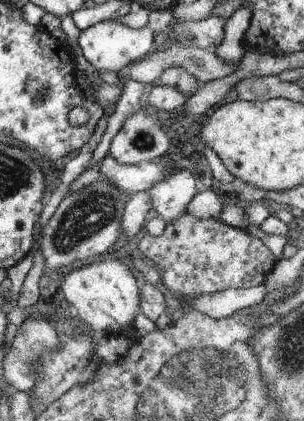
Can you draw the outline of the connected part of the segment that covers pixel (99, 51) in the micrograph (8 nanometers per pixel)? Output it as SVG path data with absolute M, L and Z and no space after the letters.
M104 19L97 22L85 30L79 32L77 44L79 52L87 63L92 66L95 71L115 71L119 72L125 68L127 64L133 64L137 60L141 60L154 43L154 38L146 26L133 30L129 26L124 26L121 22L115 20Z

